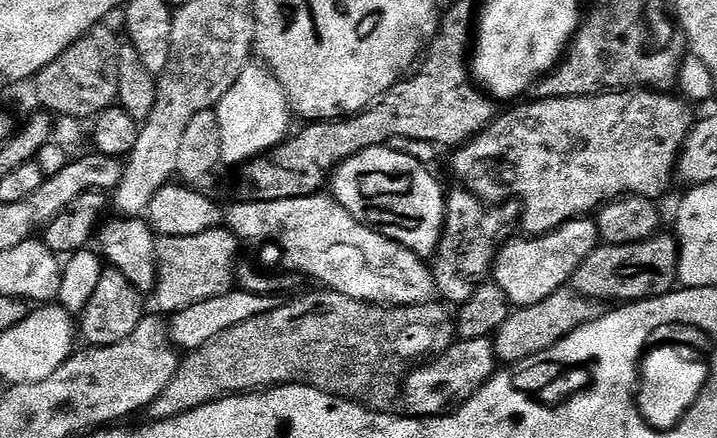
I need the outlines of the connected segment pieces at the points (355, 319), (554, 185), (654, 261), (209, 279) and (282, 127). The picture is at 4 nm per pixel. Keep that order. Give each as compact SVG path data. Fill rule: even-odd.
M331 290L316 291L320 292L312 292L301 300L289 299L279 308L258 314L258 318L250 318L250 322L230 326L226 334L218 334L218 338L206 342L206 346L187 353L181 359L170 386L154 398L146 410L147 415L152 415L149 417L153 421L172 420L223 396L278 388L281 384L305 384L361 404L373 412L386 412L393 407L391 404L395 400L397 403L401 399L404 377L409 369L425 358L439 356L457 339L453 313L443 303L367 304Z
M650 88L601 92L599 96L553 96L551 98L536 98L533 101L533 104L517 103L515 106L509 107L512 108L509 112L501 111L492 123L487 124L475 138L469 140L466 144L461 144L451 153L452 172L460 179L457 181L478 199L493 206L503 204L509 198L515 198L519 201L521 211L519 227L525 228L525 233L528 236L545 236L547 232L561 228L568 220L595 213L605 202L619 200L625 196L644 196L648 200L660 198L660 195L671 186L672 176L674 180L674 173L677 171L680 158L680 149L688 141L688 133L692 131L694 123L694 115L692 116L691 110L688 109L691 107L679 95L657 92Z
M657 234L651 240L633 244L601 243L572 275L572 291L601 302L635 302L651 300L653 296L665 296L678 284L676 271L680 265L680 250L675 235L664 235Z
M227 227L211 228L193 236L161 236L156 242L156 304L164 314L186 310L194 302L218 298L218 294L233 291L238 241Z
M249 63L242 74L238 74L238 82L226 90L214 111L218 118L218 134L222 134L220 159L225 165L243 166L255 156L263 156L288 139L288 99L282 90L282 82L278 82L278 78L274 78L274 74L263 63Z

